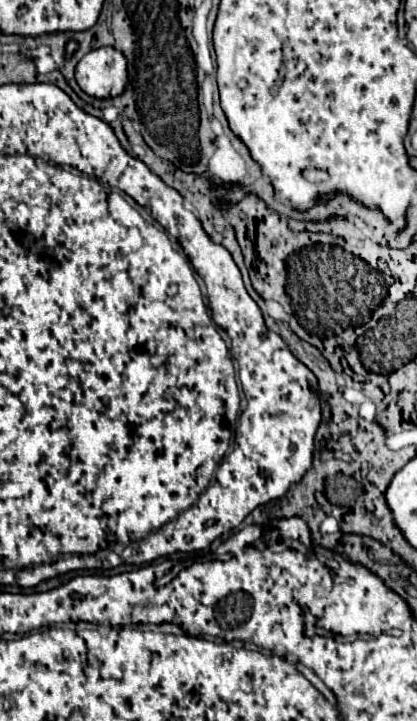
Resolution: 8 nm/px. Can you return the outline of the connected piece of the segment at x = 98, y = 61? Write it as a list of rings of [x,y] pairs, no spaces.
[[[113,47],[89,51],[75,67],[75,79],[91,97],[115,97],[125,91],[127,61]]]

